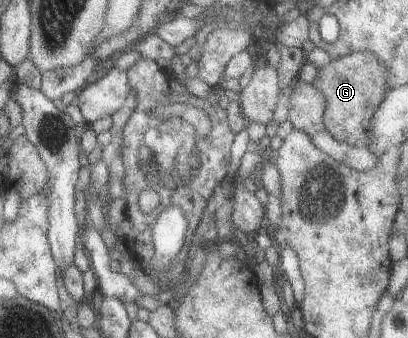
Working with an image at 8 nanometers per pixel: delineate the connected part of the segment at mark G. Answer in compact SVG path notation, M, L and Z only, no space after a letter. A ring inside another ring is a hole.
M355 51L330 59L312 81L313 88L323 95L322 123L325 130L339 143L356 147L368 145L370 118L386 93L385 67L367 51Z

